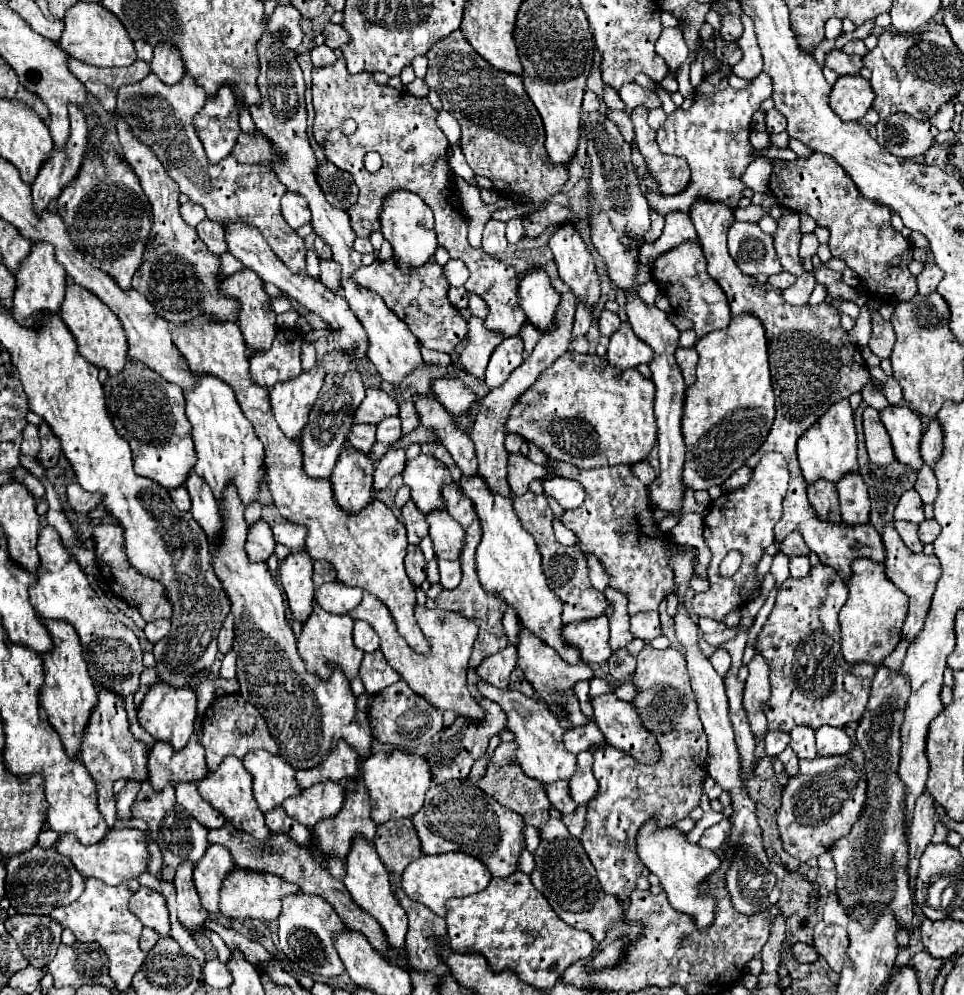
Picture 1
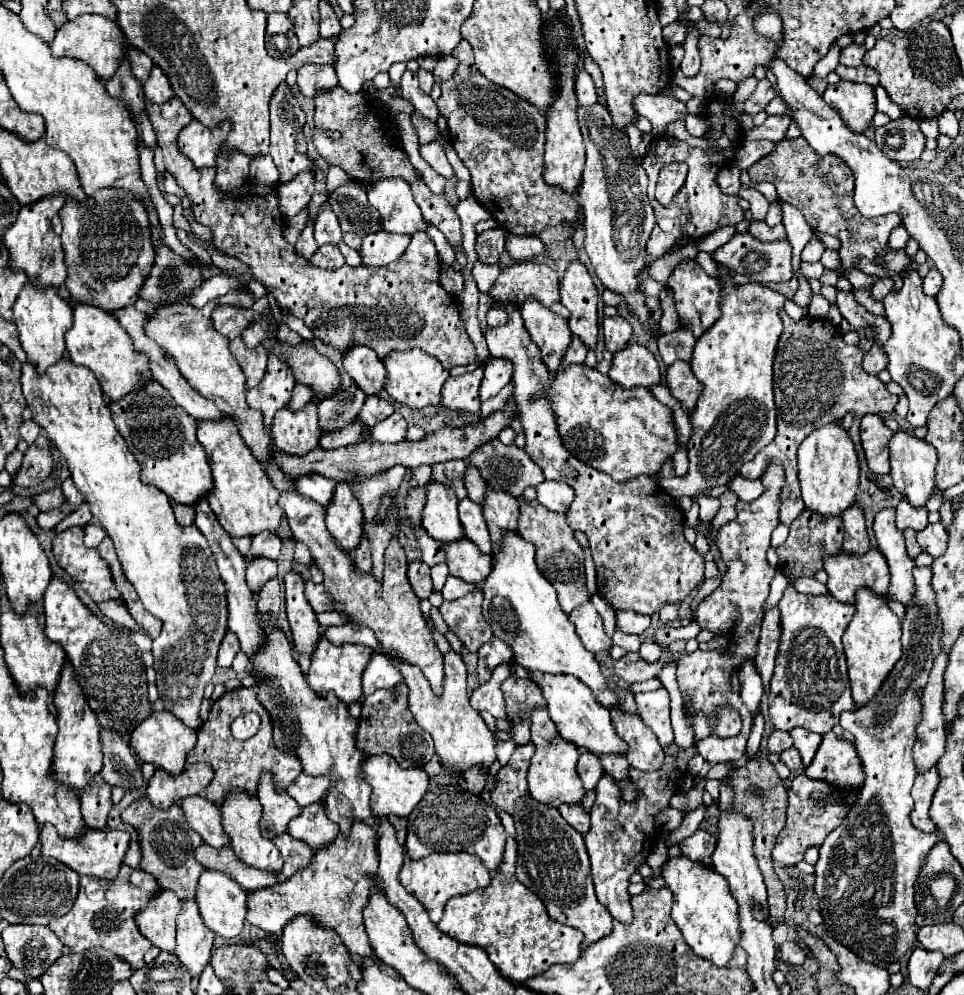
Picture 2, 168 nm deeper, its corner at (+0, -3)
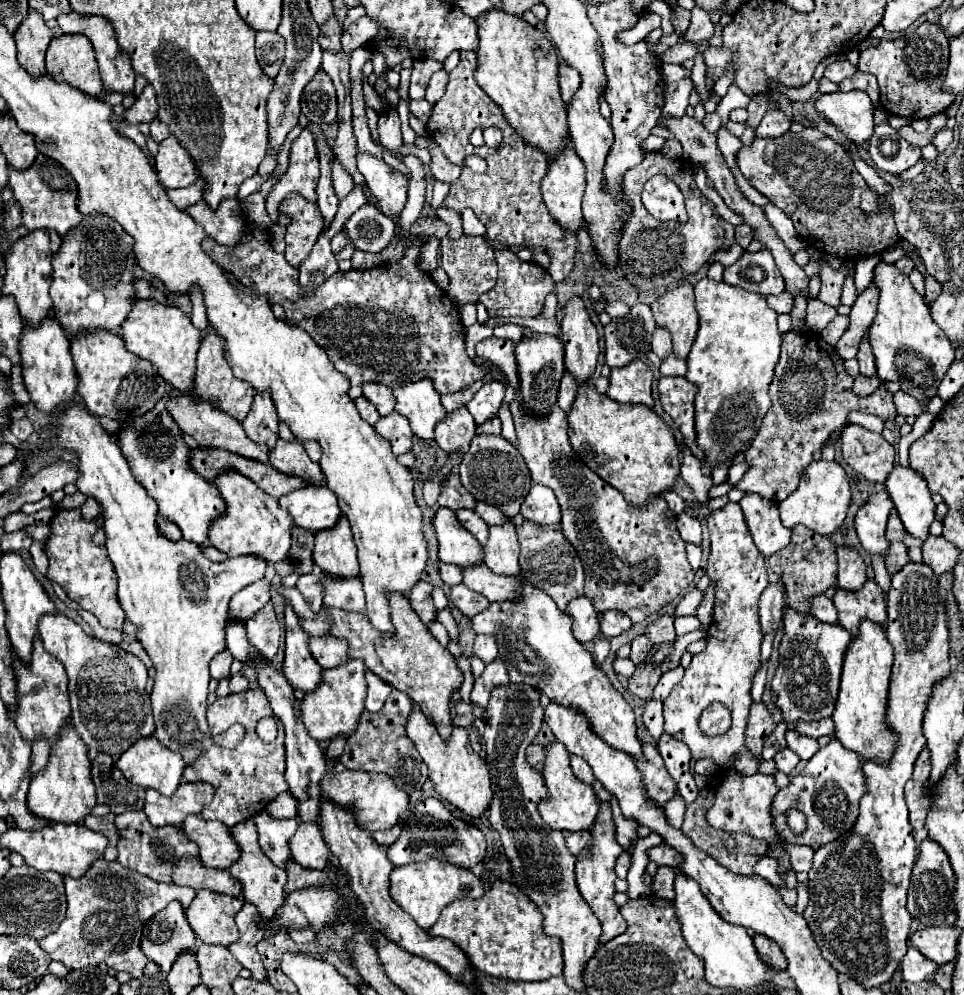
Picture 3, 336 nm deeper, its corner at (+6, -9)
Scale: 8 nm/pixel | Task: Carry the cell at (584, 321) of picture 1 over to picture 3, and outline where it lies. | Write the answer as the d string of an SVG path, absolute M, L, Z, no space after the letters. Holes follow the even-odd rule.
M568 372L564 374L562 382L560 382L560 394L558 394L558 406L568 414L570 412L570 406L576 398L576 384L572 384L572 376L568 376Z

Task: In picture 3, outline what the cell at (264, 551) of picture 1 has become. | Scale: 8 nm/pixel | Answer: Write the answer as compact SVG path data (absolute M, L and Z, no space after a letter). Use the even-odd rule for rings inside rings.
M266 578L256 580L256 582L248 584L248 588L242 588L236 596L232 596L230 608L228 608L228 620L246 622L268 600L270 600L270 582Z

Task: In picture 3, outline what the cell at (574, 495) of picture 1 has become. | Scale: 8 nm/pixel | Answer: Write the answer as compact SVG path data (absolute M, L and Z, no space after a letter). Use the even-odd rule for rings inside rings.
M534 484L522 502L520 514L534 524L556 524L560 522L560 506L552 490Z

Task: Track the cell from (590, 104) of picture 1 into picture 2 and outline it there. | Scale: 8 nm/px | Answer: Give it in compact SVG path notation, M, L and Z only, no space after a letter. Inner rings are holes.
M582 66L578 68L578 74L576 74L576 96L578 96L578 102L582 106L592 106L592 104L598 102L594 82L592 82L590 74Z

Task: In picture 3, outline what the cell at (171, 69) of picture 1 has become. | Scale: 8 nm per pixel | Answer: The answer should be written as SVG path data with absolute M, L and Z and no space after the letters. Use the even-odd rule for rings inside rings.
M146 84L144 92L136 98L132 108L124 112L124 118L128 124L142 124L142 122L152 122L156 116L158 116L156 94L152 92L152 86Z

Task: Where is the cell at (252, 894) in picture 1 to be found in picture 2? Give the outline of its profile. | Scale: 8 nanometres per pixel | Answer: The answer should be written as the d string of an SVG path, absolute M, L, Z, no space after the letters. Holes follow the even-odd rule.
M356 820L350 826L348 834L338 834L330 846L322 846L314 850L314 858L308 866L300 868L292 878L270 886L260 888L248 894L248 914L246 920L252 926L258 926L266 932L278 934L286 926L286 922L294 914L312 914L324 926L338 930L350 954L358 956L374 956L368 944L368 936L362 924L362 908L366 906L366 898L370 894L372 876L378 870L378 850L376 850L378 834L366 822Z

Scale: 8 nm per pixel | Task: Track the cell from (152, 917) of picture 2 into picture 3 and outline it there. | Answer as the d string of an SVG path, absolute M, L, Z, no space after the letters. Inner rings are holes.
M170 902L162 912L148 920L146 928L142 952L164 972L170 972L180 954L196 952L196 934L188 926L180 902Z

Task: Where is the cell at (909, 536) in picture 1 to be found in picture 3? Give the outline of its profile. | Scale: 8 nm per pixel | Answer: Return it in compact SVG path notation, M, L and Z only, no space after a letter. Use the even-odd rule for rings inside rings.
M892 542L886 556L884 556L884 562L886 562L886 570L888 574L896 574L906 562L908 562L908 554L906 554L906 546L900 544L900 542Z

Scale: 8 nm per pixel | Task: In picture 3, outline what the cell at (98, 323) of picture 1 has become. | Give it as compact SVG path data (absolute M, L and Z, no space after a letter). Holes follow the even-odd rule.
M96 332L96 336L84 336L84 340L70 340L70 350L78 372L78 394L94 416L124 422L128 416L150 412L156 402L166 396L164 378L148 364L148 360L128 354L124 340L112 332Z

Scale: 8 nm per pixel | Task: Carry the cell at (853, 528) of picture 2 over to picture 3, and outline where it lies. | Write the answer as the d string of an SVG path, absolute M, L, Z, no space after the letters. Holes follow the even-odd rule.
M838 548L838 584L836 588L856 592L866 582L866 566L854 548Z

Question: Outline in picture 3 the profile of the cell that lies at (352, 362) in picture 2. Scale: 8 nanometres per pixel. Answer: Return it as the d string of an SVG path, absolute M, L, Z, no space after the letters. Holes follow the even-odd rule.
M364 384L364 396L378 408L380 416L388 416L394 412L394 396L392 396L392 390L388 386L382 386L382 384Z

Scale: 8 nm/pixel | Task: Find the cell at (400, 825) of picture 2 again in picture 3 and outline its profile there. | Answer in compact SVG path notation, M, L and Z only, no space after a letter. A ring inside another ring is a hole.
M396 824L396 826L392 826L390 830L384 830L384 832L374 832L372 834L372 838L378 842L378 844L386 844L386 846L390 846L390 844L394 844L396 842L396 838L400 836L400 824Z

